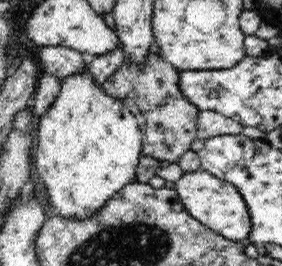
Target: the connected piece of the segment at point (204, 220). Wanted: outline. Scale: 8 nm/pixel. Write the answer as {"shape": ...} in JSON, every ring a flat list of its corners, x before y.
{"shape":[[203,169,183,173,174,183,181,203,195,220,229,240,246,242,251,219,247,203,235,185]]}

